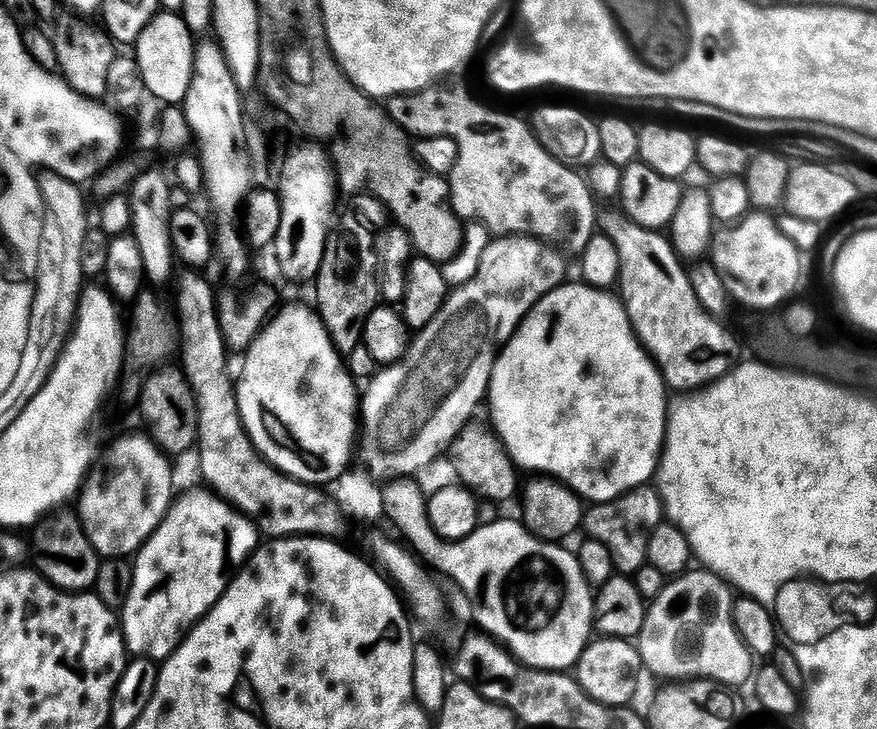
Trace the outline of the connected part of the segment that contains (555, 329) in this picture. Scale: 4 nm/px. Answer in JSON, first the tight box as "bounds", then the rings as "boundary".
{"bounds":[488,282,670,504],"boundary":[[[565,282],[554,291],[549,292],[530,310],[530,314],[521,320],[513,337],[500,349],[496,357],[496,365],[492,371],[492,381],[488,387],[490,404],[492,400],[492,418],[496,434],[504,441],[508,453],[517,469],[529,468],[532,474],[547,474],[549,477],[563,481],[567,484],[581,501],[592,504],[605,504],[617,500],[627,492],[636,488],[643,488],[653,479],[648,473],[648,414],[660,414],[662,426],[668,426],[670,411],[670,392],[666,387],[664,375],[657,367],[657,362],[649,355],[647,348],[641,344],[632,324],[631,318],[619,295],[603,288],[593,288],[583,282]]]}

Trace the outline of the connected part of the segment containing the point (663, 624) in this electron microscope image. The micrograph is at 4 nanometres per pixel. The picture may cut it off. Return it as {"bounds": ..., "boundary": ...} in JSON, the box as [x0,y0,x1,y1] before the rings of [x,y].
{"bounds":[638,570,730,682],"boundary":[[[689,570],[682,576],[677,576],[671,582],[665,583],[662,594],[658,594],[656,600],[651,601],[647,605],[644,614],[644,625],[638,637],[638,647],[640,656],[643,658],[644,668],[652,671],[656,676],[669,676],[667,679],[672,682],[683,682],[689,678],[694,678],[694,668],[688,666],[692,664],[692,650],[694,650],[694,638],[690,636],[686,642],[686,662],[678,660],[678,650],[676,650],[676,642],[680,636],[680,616],[676,616],[676,612],[668,612],[668,610],[684,610],[678,604],[688,604],[688,602],[698,602],[700,596],[720,596],[720,600],[726,598],[726,590],[730,587],[727,582],[721,579],[714,572],[707,570]]]}

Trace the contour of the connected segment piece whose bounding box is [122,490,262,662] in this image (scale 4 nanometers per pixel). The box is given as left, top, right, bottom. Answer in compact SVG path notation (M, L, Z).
M212 490L204 492L188 492L185 496L177 495L173 499L172 507L164 515L164 521L158 526L158 530L150 539L145 542L143 548L134 557L134 586L130 590L127 600L122 605L122 627L124 629L124 641L128 645L129 653L136 658L147 658L157 662L163 662L172 655L174 649L180 645L180 641L185 635L192 631L192 627L207 614L222 598L222 594L227 590L232 577L248 563L248 560L256 553L256 549L262 543L262 533L252 520L244 515L239 508L233 507L223 497Z

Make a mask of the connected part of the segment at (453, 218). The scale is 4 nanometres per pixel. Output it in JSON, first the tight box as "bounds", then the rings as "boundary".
{"bounds":[329,100,465,264],"boundary":[[[373,100],[364,104],[360,128],[348,128],[348,136],[340,144],[329,145],[329,149],[343,193],[352,196],[368,191],[379,198],[393,221],[411,235],[415,251],[425,259],[445,264],[462,248],[465,227],[452,209],[451,183],[443,175],[426,172],[410,143],[408,133]]]}

